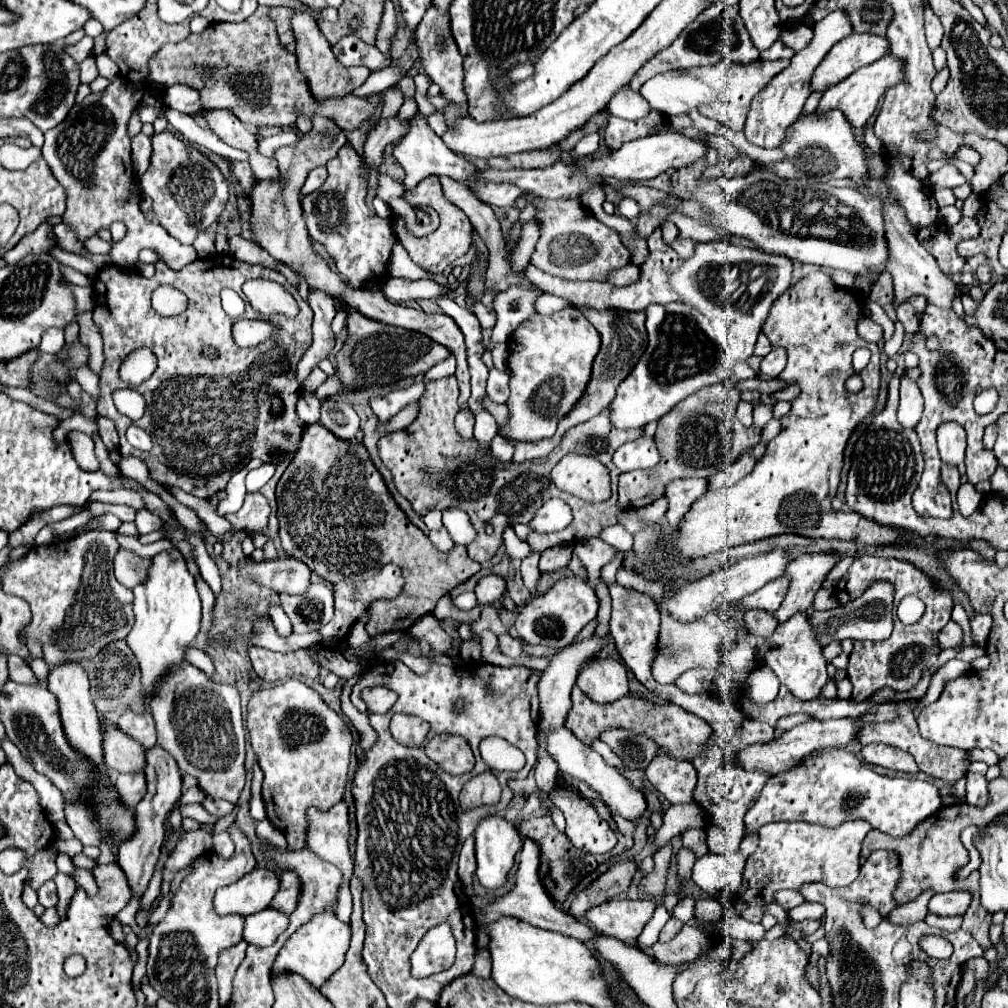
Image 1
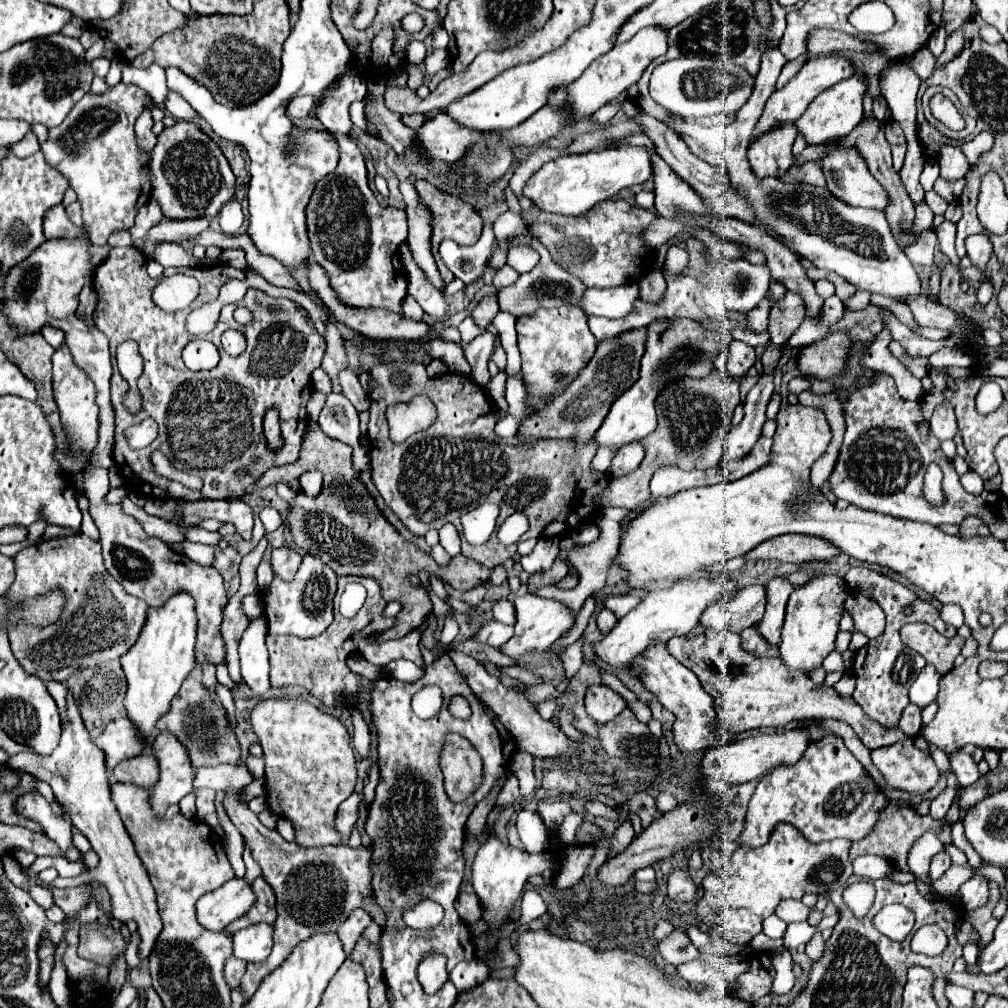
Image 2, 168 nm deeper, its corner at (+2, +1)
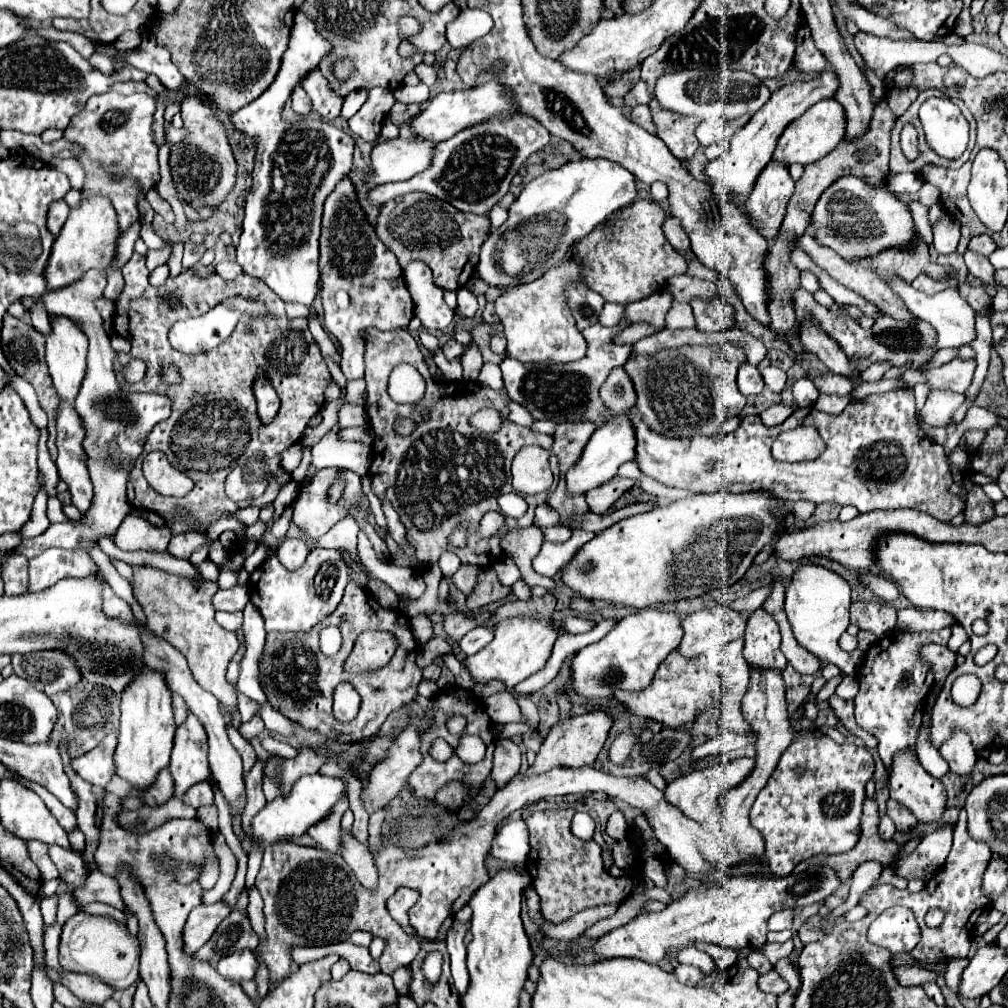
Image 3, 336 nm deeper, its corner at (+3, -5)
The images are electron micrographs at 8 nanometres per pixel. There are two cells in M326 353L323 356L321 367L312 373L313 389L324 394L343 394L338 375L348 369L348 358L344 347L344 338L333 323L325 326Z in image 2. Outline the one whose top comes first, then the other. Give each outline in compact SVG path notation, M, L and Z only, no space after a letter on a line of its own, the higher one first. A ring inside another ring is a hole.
M333 323L325 326L325 342L327 344L326 353L323 356L321 367L327 371L328 377L333 381L333 391L335 394L343 394L342 386L338 375L343 370L348 369L348 358L344 347L344 338L341 332Z
M318 367L314 373L312 373L313 389L319 390L324 394L331 394L333 392L333 381L328 377L327 371L324 371L322 367Z

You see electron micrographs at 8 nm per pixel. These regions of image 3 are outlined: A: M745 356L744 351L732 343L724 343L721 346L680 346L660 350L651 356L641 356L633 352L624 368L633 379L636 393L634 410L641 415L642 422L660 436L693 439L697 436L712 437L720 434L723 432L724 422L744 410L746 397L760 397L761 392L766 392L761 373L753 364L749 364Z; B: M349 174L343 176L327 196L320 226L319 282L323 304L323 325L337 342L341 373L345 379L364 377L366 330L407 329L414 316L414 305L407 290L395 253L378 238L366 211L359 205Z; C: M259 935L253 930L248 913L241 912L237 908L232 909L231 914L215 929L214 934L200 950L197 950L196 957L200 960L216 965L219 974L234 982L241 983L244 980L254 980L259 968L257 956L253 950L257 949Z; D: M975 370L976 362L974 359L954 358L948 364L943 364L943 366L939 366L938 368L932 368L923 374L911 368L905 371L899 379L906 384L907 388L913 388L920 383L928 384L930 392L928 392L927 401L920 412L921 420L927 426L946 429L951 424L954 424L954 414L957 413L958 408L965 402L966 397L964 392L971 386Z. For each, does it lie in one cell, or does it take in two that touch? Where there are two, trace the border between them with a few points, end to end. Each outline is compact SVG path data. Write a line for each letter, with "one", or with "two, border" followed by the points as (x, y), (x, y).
A: two, border (746, 361), (743, 361), (737, 367), (735, 376), (737, 388), (745, 397)
B: one
C: two, border (252, 950), (246, 947), (237, 949), (224, 955), (215, 964)
D: two, border (930, 390), (934, 388), (948, 388), (952, 391), (963, 393)

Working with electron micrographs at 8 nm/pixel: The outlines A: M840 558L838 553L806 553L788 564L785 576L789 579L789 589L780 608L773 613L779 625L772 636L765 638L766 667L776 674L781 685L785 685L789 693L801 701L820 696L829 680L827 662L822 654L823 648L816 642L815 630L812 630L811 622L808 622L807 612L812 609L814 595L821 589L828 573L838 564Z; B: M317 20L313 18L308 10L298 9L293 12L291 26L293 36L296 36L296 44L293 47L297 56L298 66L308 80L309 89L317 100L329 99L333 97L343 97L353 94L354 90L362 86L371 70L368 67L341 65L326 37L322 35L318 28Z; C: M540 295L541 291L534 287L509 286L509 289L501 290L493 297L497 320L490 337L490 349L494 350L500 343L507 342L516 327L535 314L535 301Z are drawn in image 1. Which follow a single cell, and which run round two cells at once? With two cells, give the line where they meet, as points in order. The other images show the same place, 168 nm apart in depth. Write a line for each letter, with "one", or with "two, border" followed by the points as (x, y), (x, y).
A: two, border (806, 613), (796, 612), (786, 620), (778, 623)
B: one
C: one

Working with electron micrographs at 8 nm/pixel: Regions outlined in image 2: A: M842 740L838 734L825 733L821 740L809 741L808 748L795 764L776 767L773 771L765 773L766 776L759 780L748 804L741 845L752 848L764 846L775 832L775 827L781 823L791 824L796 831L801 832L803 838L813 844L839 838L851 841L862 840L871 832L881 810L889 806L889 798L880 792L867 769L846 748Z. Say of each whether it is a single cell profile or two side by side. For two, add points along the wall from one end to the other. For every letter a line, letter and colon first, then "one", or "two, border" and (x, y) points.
A: one

